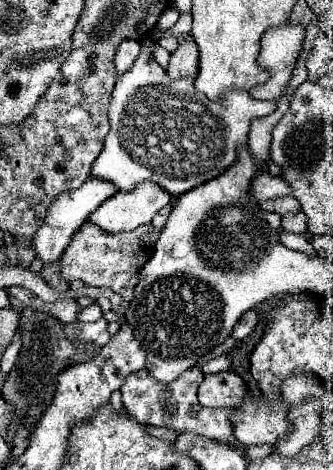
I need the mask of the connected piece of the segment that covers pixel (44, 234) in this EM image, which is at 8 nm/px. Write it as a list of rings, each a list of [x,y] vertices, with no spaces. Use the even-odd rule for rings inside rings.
[[[88,178],[80,188],[76,190],[70,190],[70,192],[64,192],[60,194],[52,206],[48,208],[48,216],[44,220],[44,226],[38,228],[38,232],[34,234],[34,242],[32,242],[32,248],[36,252],[36,258],[42,260],[44,266],[56,262],[62,252],[66,250],[68,242],[70,242],[70,236],[82,226],[82,222],[86,222],[86,218],[106,200],[110,198],[114,192],[118,192],[118,188],[110,182],[104,182],[104,180],[96,180],[96,178]]]

